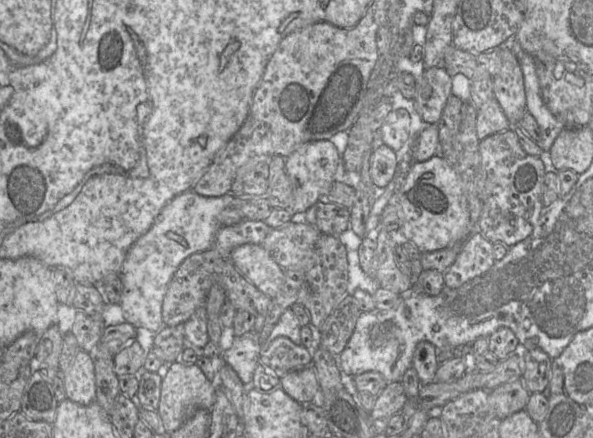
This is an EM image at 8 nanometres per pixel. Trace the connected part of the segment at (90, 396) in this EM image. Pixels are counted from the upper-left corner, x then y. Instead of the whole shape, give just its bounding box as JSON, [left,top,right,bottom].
[63,349,96,405]

